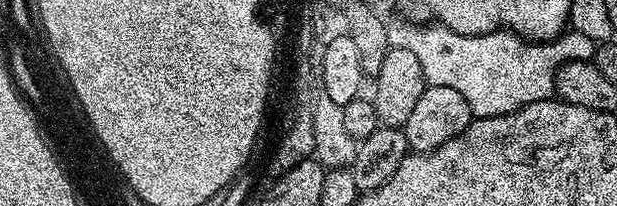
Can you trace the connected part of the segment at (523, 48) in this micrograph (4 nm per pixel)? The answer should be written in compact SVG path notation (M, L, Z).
M437 22L427 23L427 28L417 28L414 24L402 24L397 29L396 27L392 32L392 40L397 47L407 48L412 50L412 54L416 54L416 59L420 61L420 67L424 70L424 78L429 86L452 86L452 90L463 96L464 102L468 102L471 113L475 117L479 116L499 116L500 114L512 114L516 110L520 110L524 106L528 106L532 102L540 102L541 100L549 100L555 95L554 90L554 75L558 73L558 68L568 60L590 60L594 55L596 41L589 36L578 33L573 30L567 30L562 33L561 36L549 41L549 42L531 42L521 36L514 35L509 30L499 30L497 32L485 32L484 34L460 34L456 30L451 28L445 28L444 25Z

